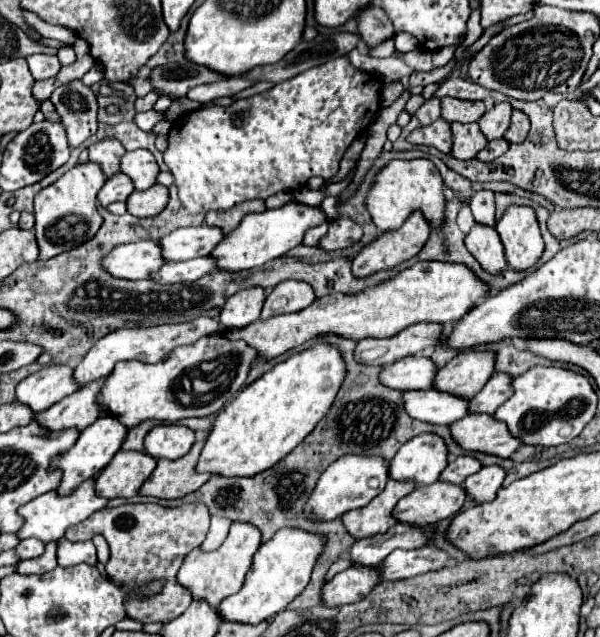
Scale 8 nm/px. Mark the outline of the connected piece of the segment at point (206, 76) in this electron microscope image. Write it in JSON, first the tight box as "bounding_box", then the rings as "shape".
{"bounding_box":[148,59,220,97],"shape":[[[184,59],[150,69],[148,81],[156,93],[186,97],[186,93],[196,85],[220,81],[220,73],[212,73],[212,69],[204,69],[202,65]]]}

